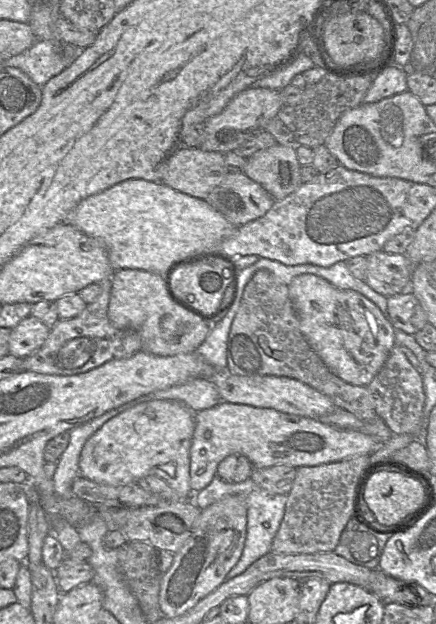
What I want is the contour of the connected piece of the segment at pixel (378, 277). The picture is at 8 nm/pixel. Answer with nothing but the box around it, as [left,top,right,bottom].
[364,250,412,297]

